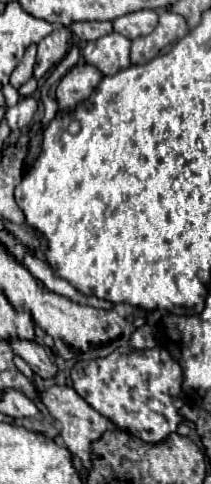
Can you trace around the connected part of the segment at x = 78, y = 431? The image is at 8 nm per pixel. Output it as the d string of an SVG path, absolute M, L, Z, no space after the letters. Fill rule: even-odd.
M52 386L48 392L42 394L42 402L50 410L50 414L62 422L62 440L66 448L82 462L82 466L90 468L90 444L98 440L106 430L116 428L114 422L110 422L106 416L98 414L82 396L78 398L78 392L72 386Z

